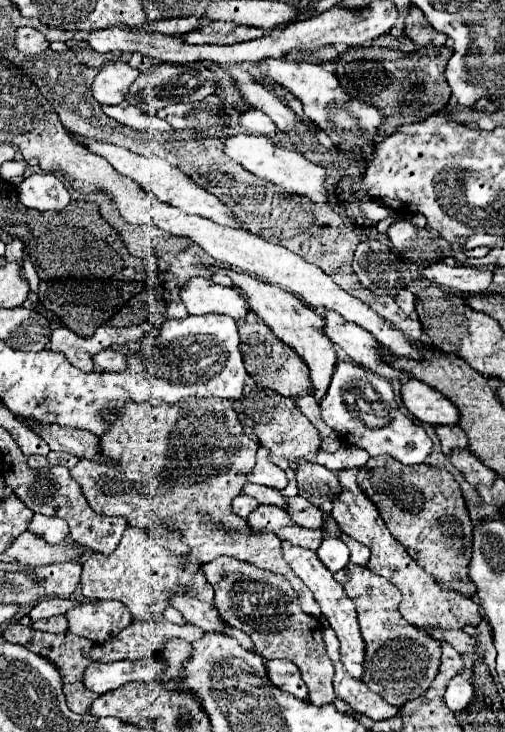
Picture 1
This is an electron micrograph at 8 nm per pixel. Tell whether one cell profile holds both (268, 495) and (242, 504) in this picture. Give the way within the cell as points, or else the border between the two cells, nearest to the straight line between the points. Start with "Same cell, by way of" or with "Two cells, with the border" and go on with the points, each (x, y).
Two cells, with the border (240, 494), (251, 495), (251, 497), (255, 498), (256, 502), (259, 502), (260, 504)

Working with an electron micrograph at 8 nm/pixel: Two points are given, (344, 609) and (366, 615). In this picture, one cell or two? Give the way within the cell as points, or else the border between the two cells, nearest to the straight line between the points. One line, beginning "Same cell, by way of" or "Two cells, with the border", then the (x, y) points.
Two cells, with the border (342, 584), (347, 597), (352, 599), (355, 604), (356, 620), (365, 642), (364, 675), (362, 680)

